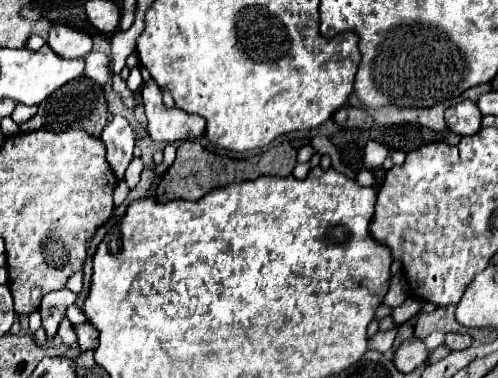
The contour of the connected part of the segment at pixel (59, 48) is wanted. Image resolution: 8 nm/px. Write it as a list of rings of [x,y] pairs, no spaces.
[[[53,25],[47,43],[61,59],[81,59],[91,53],[91,37],[65,25]]]

